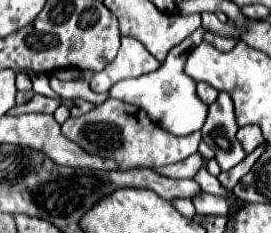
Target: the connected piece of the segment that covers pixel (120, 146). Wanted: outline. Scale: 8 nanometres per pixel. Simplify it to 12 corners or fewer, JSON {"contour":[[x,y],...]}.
{"contour":[[108,98],[62,134],[120,170],[162,168],[202,134],[158,134],[148,116]]}

